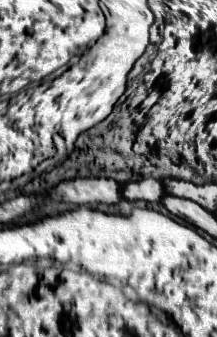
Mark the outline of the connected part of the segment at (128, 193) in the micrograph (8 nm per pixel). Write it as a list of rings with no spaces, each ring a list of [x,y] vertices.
[[[154,178],[126,184],[122,192],[124,192],[126,200],[144,200],[144,202],[160,202],[166,196],[162,182],[154,180]]]

